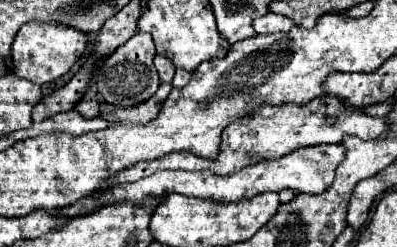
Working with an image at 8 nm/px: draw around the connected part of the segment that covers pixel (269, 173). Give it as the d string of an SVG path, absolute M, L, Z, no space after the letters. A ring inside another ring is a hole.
M315 145L313 149L297 149L293 155L285 155L281 159L273 161L261 161L257 165L241 169L237 175L197 175L191 171L161 171L151 177L139 179L135 183L127 183L123 187L113 187L101 197L85 197L77 201L71 207L57 209L59 217L77 217L77 215L87 215L97 211L103 205L119 203L119 201L133 201L141 203L145 197L163 197L167 193L181 193L189 197L201 197L201 199L215 199L215 201L239 201L239 199L249 199L253 195L265 193L265 191L283 191L283 189L293 189L297 193L323 193L331 187L335 179L335 169L337 165L345 159L345 145Z

